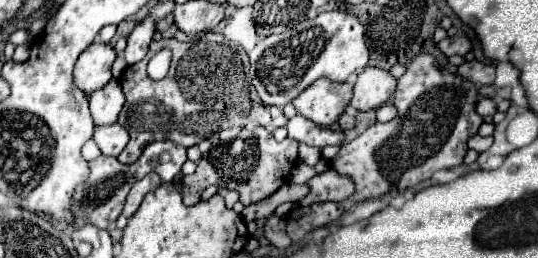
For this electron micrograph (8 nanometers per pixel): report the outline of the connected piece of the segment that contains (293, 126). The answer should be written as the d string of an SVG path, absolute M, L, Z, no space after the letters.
M299 114L289 120L287 130L289 130L289 138L293 138L297 142L305 142L309 146L317 146L317 148L323 148L323 146L329 146L329 144L341 146L343 140L345 140L345 132L317 126L311 120L307 120Z

